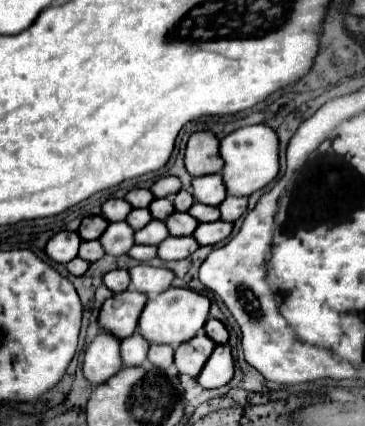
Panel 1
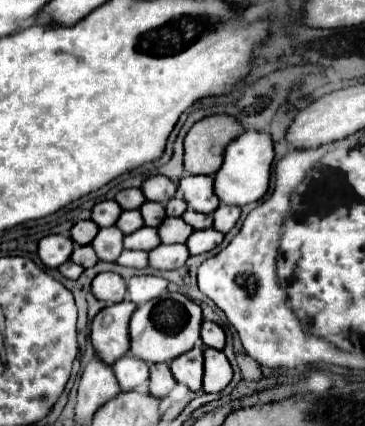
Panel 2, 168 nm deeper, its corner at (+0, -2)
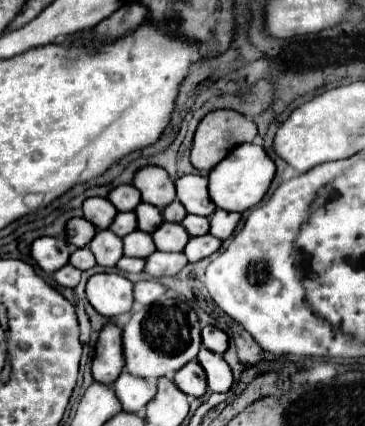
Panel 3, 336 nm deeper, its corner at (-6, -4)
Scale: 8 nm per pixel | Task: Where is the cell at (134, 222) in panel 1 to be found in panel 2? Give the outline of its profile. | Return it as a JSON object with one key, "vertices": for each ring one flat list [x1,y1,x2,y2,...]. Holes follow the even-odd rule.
{"vertices":[[133,209,133,211,123,211,115,225,117,225,125,235,129,235,129,233,133,233,133,231,137,231,137,229,143,227,143,219,141,219,141,213,139,213,137,209]]}

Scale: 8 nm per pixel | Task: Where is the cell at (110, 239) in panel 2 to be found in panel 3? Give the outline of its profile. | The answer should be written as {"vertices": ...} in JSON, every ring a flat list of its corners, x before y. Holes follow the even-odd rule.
{"vertices":[[99,229,93,241,89,243,89,249,97,259,97,265,115,267,117,261,123,257,123,239,111,229]]}

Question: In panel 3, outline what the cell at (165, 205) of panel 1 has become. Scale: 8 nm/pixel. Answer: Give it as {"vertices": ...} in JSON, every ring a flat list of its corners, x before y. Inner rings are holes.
{"vertices":[[139,203,135,207,137,213,137,221,139,221,139,229,145,233,153,233,161,223,163,223,163,215,155,205,149,203]]}

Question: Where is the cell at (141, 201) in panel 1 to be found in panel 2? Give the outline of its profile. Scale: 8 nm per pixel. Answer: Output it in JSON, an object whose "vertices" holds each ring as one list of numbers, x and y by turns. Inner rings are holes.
{"vertices":[[123,189,115,195,115,201,121,209,139,209,145,203,141,189]]}

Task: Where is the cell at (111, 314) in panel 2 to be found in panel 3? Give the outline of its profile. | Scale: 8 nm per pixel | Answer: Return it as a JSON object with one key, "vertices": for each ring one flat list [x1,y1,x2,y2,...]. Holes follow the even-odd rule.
{"vertices":[[107,323,99,333,99,341,93,357,93,377,95,381,107,381,111,385,115,377,119,377,123,369,123,343,121,343,121,327,115,323]]}

